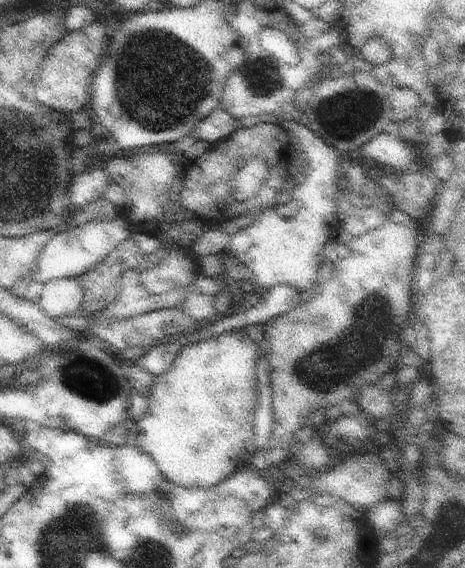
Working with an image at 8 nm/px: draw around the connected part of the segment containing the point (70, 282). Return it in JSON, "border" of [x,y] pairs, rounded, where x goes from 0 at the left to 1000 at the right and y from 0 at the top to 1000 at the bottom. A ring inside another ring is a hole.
{"border":[[[118,489],[95,500],[80,537],[108,560],[159,556],[178,540],[183,518],[168,489]]]}

